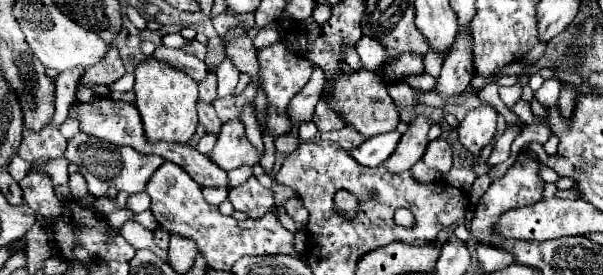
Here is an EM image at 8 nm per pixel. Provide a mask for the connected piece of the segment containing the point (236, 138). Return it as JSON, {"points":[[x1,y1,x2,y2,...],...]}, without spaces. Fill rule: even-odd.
{"points":[[230,120,222,126,218,142,214,150,208,154,208,158,214,164,218,164,222,170,230,172,242,164,248,164,248,166,258,164,260,154,248,142,244,134,244,124,240,120]]}

